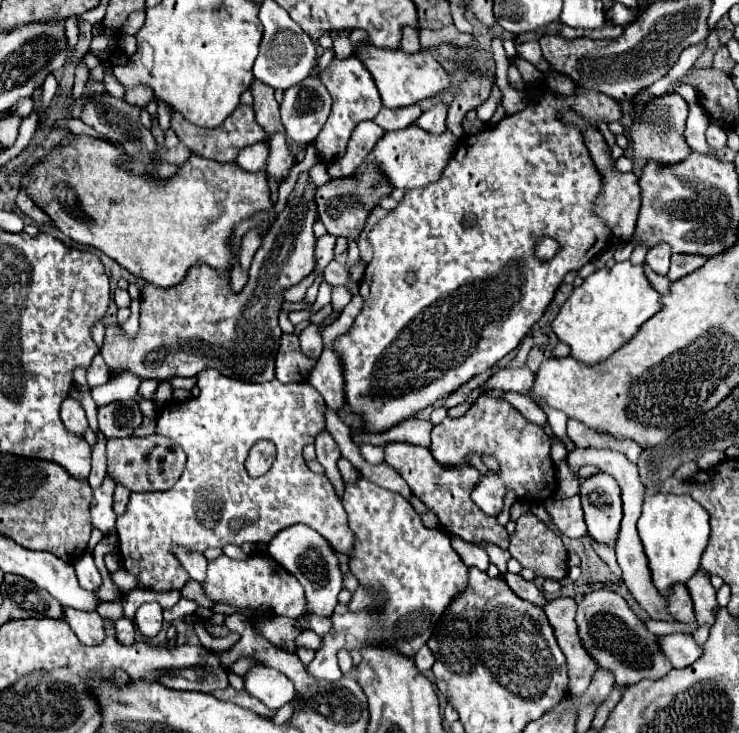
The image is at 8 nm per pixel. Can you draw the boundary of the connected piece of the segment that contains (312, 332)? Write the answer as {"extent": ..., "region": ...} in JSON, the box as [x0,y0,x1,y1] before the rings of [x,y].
{"extent":[299,325,323,357],"region":[[[309,325],[301,335],[299,335],[299,341],[301,341],[301,349],[305,355],[311,355],[311,357],[319,357],[321,351],[323,351],[323,341],[321,341],[321,325]]]}

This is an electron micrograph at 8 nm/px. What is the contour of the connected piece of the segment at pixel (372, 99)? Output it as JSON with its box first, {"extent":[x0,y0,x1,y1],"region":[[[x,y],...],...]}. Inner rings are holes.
{"extent":[315,53,381,163],"region":[[[355,53],[347,59],[333,59],[321,71],[319,77],[333,99],[333,109],[331,109],[327,123],[323,125],[323,131],[315,139],[315,149],[323,163],[333,163],[345,155],[351,131],[357,127],[357,123],[361,123],[365,119],[375,119],[375,115],[381,109],[381,95],[375,87],[373,75],[365,69],[365,65],[361,63],[361,59]]]}

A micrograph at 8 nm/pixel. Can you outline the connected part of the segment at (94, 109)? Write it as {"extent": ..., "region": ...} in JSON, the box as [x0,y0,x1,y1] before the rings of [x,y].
{"extent":[81,93,175,177],"region":[[[103,93],[101,97],[93,97],[91,101],[85,101],[83,113],[81,113],[81,121],[87,123],[89,127],[97,129],[99,133],[103,133],[107,139],[111,139],[115,143],[121,143],[121,147],[125,149],[125,153],[129,157],[133,157],[135,171],[139,171],[139,173],[141,171],[157,171],[159,177],[173,175],[175,173],[175,165],[163,165],[163,163],[151,161],[151,153],[155,151],[155,139],[153,139],[151,131],[145,129],[139,123],[139,113],[141,113],[141,107],[129,105],[129,103],[121,101],[121,99],[109,97],[109,93]]]}

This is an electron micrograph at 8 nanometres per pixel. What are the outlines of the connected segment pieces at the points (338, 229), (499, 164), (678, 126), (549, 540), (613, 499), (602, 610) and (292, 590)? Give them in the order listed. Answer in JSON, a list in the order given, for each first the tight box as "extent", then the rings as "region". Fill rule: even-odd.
[{"extent":[315,173,391,239],"region":[[[373,173],[363,175],[363,179],[331,179],[329,183],[321,185],[315,193],[315,201],[319,207],[319,219],[321,223],[327,227],[327,233],[333,233],[335,237],[347,237],[347,239],[357,239],[357,233],[361,231],[365,219],[367,219],[367,211],[371,211],[371,207],[375,207],[375,199],[381,195],[389,195],[391,189],[387,187],[387,183],[383,183],[383,179],[379,179]]]},{"extent":[333,89,621,433],"region":[[[579,89],[579,91],[581,91],[581,95],[577,95],[577,97],[561,97],[561,95],[545,93],[541,103],[529,103],[525,111],[515,113],[515,115],[507,115],[505,119],[501,119],[495,125],[495,129],[485,129],[481,133],[465,137],[463,145],[449,159],[449,163],[445,165],[445,169],[443,169],[443,173],[441,173],[441,177],[437,181],[429,183],[427,187],[407,189],[405,197],[399,201],[399,205],[393,211],[389,211],[371,229],[369,243],[373,247],[373,259],[367,265],[367,277],[361,281],[361,287],[359,287],[359,293],[365,297],[367,305],[363,307],[363,311],[355,319],[355,327],[351,327],[345,335],[337,337],[335,343],[333,343],[333,351],[337,353],[337,357],[341,359],[341,365],[343,365],[345,399],[347,399],[345,403],[351,407],[353,413],[357,413],[361,417],[365,433],[383,433],[383,431],[395,427],[397,423],[413,417],[417,411],[433,405],[437,399],[457,391],[471,377],[487,371],[497,361],[501,361],[505,355],[509,355],[513,349],[517,349],[517,345],[521,343],[523,335],[527,335],[529,329],[543,317],[545,309],[553,301],[555,289],[563,283],[563,277],[569,271],[577,271],[585,263],[593,261],[603,249],[607,249],[611,245],[611,241],[613,241],[611,229],[593,211],[595,203],[597,203],[597,197],[601,193],[601,187],[603,187],[601,175],[599,175],[599,171],[595,169],[595,163],[589,157],[589,151],[587,151],[585,143],[583,143],[583,137],[581,137],[579,129],[577,127],[565,127],[561,121],[557,121],[557,113],[561,109],[571,107],[571,109],[577,109],[581,115],[585,115],[591,123],[595,123],[597,119],[617,121],[621,117],[621,111],[619,111],[617,101],[607,99],[605,95],[595,95],[595,91],[583,91],[583,89]],[[469,213],[475,215],[475,225],[465,227],[463,225],[463,217],[469,215]],[[541,235],[549,235],[549,237],[553,237],[553,239],[557,239],[561,243],[561,255],[557,255],[549,263],[539,263],[535,259],[535,253],[533,253],[535,241]],[[409,275],[413,275],[415,281],[409,283],[407,281]]]},{"extent":[631,93,691,167],"region":[[[677,93],[653,95],[641,113],[637,113],[635,103],[631,107],[631,143],[633,143],[633,159],[645,163],[657,163],[661,167],[675,165],[685,161],[691,155],[691,147],[685,141],[685,121],[687,121],[687,101]]]},{"extent":[509,513,567,581],"region":[[[525,513],[519,517],[517,521],[517,529],[511,535],[511,545],[509,545],[509,553],[513,559],[517,559],[521,563],[521,567],[531,569],[537,577],[543,579],[553,579],[553,581],[561,581],[567,577],[567,549],[561,541],[561,537],[543,521],[539,521],[533,513]]]},{"extent":[579,473,621,545],"region":[[[597,473],[581,483],[579,495],[589,535],[597,543],[615,545],[621,523],[621,499],[615,479],[607,473]]]},{"extent":[577,589,673,687],"region":[[[609,589],[587,593],[577,605],[577,631],[585,651],[597,663],[597,669],[607,669],[615,677],[615,685],[631,687],[643,679],[661,679],[673,667],[659,647],[659,637],[629,609],[625,599]]]},{"extent":[201,555,309,621],"region":[[[221,555],[209,563],[207,577],[201,585],[209,599],[213,599],[215,603],[227,603],[237,609],[257,611],[259,607],[265,607],[275,617],[289,617],[295,621],[309,611],[301,583],[287,571],[283,571],[283,567],[279,567],[269,555],[249,555],[241,561]]]}]

